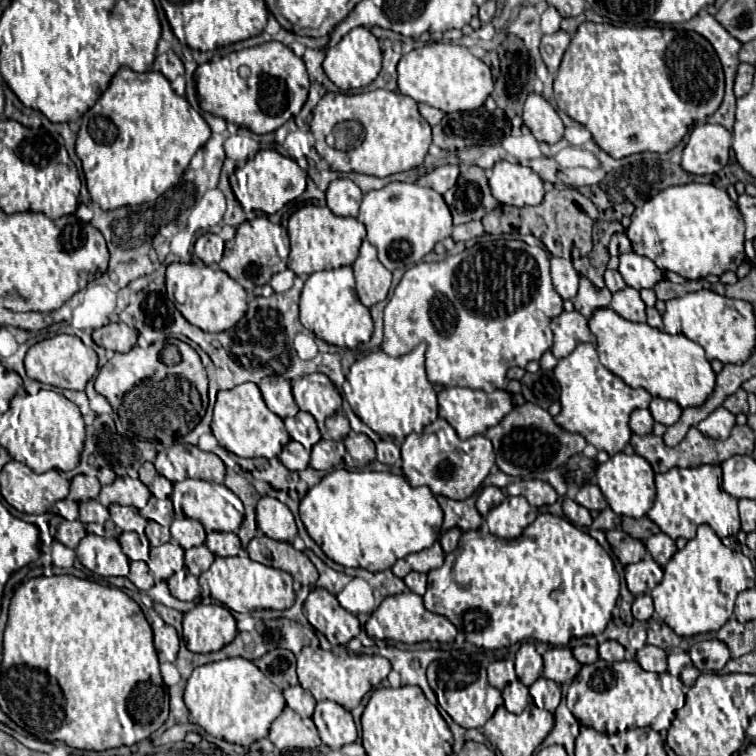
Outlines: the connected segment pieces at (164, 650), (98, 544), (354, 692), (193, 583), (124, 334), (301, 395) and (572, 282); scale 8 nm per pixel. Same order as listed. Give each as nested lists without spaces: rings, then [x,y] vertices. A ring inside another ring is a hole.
[[[164,625],[158,631],[154,631],[154,647],[158,653],[158,661],[160,663],[172,663],[178,655],[178,647],[180,647],[180,637],[176,633],[174,627]]]
[[[86,535],[76,549],[76,555],[84,567],[102,577],[128,575],[128,557],[122,553],[116,539]]]
[[[304,647],[298,655],[298,681],[304,689],[308,689],[316,701],[328,699],[344,709],[352,711],[356,705],[360,705],[362,697],[380,685],[386,675],[390,673],[390,661],[380,657],[380,655],[346,655],[346,657],[336,657],[332,651],[324,649],[310,649]]]
[[[180,571],[178,575],[172,575],[168,579],[168,587],[170,587],[170,593],[176,597],[176,599],[182,599],[182,601],[196,601],[198,595],[200,595],[200,585],[198,585],[198,577],[194,577],[190,571]]]
[[[108,323],[92,333],[92,339],[96,345],[104,347],[106,351],[114,353],[126,353],[136,345],[136,329],[128,327],[126,323]]]
[[[310,373],[294,381],[292,393],[300,411],[310,413],[320,425],[342,405],[340,393],[324,373]]]
[[[552,257],[552,281],[562,299],[574,299],[578,293],[578,279],[580,275],[572,267],[572,261]]]

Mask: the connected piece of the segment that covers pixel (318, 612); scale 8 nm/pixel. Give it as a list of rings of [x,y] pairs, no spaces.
[[[312,589],[306,603],[304,615],[310,625],[320,631],[332,645],[346,645],[360,633],[358,619],[340,607],[338,599],[326,589]]]

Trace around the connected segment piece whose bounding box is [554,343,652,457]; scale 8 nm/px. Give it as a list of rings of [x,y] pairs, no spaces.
[[[580,343],[568,357],[560,359],[554,375],[562,389],[562,411],[554,421],[570,433],[580,433],[588,443],[592,443],[598,451],[606,451],[610,457],[620,453],[632,437],[628,427],[630,413],[634,409],[648,409],[652,399],[650,393],[644,389],[630,389],[620,377],[610,373],[598,361],[598,351],[592,343]]]

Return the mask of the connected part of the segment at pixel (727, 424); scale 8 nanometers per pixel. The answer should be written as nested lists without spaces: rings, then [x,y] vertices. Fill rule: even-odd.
[[[718,407],[712,411],[704,421],[698,423],[698,429],[702,435],[712,439],[726,439],[734,427],[734,415],[726,411],[724,407]]]

